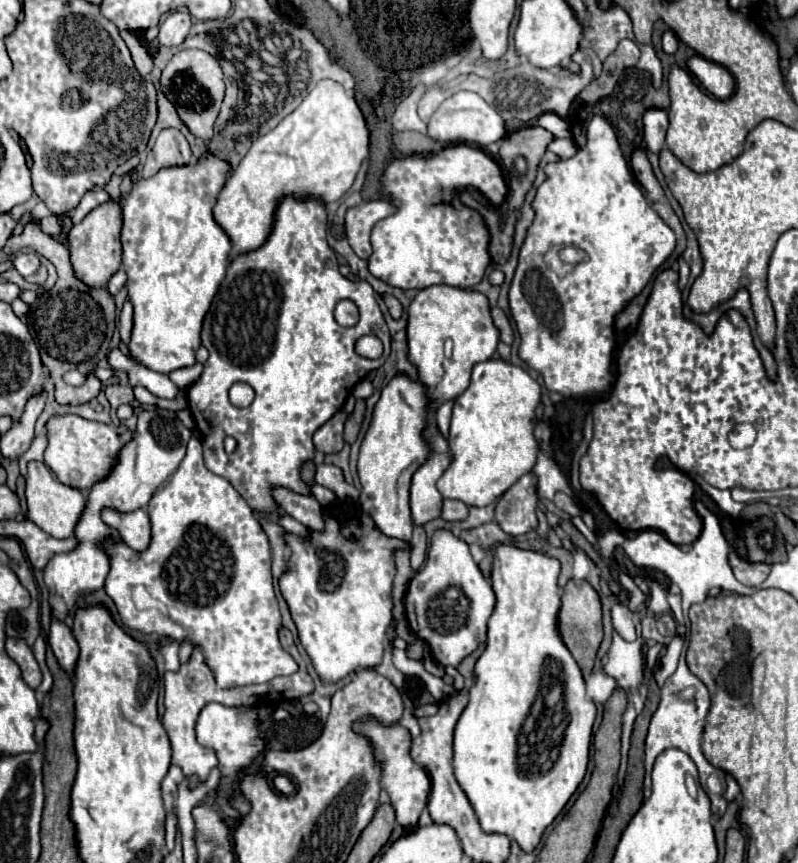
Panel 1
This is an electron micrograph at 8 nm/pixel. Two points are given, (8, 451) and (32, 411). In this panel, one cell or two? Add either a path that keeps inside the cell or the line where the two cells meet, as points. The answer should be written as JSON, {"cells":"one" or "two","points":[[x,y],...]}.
{"cells":"one","points":[[11,449]]}

